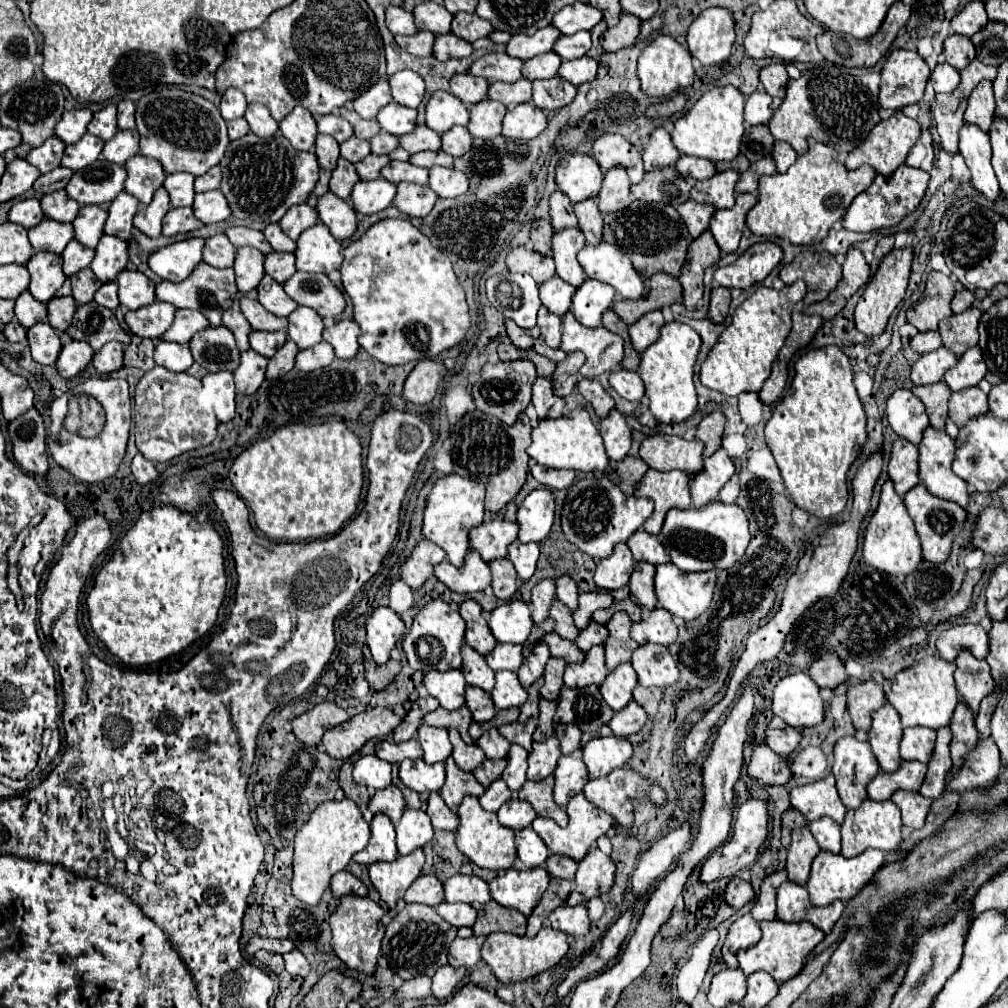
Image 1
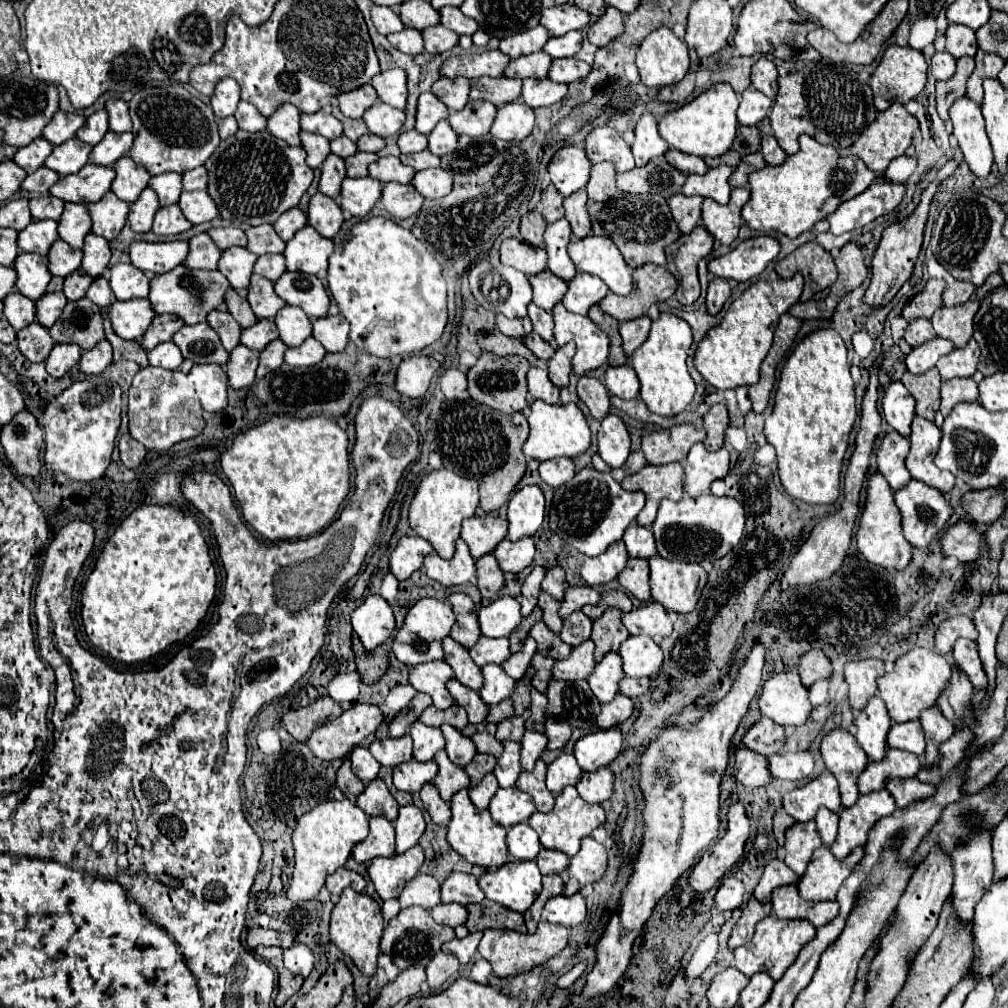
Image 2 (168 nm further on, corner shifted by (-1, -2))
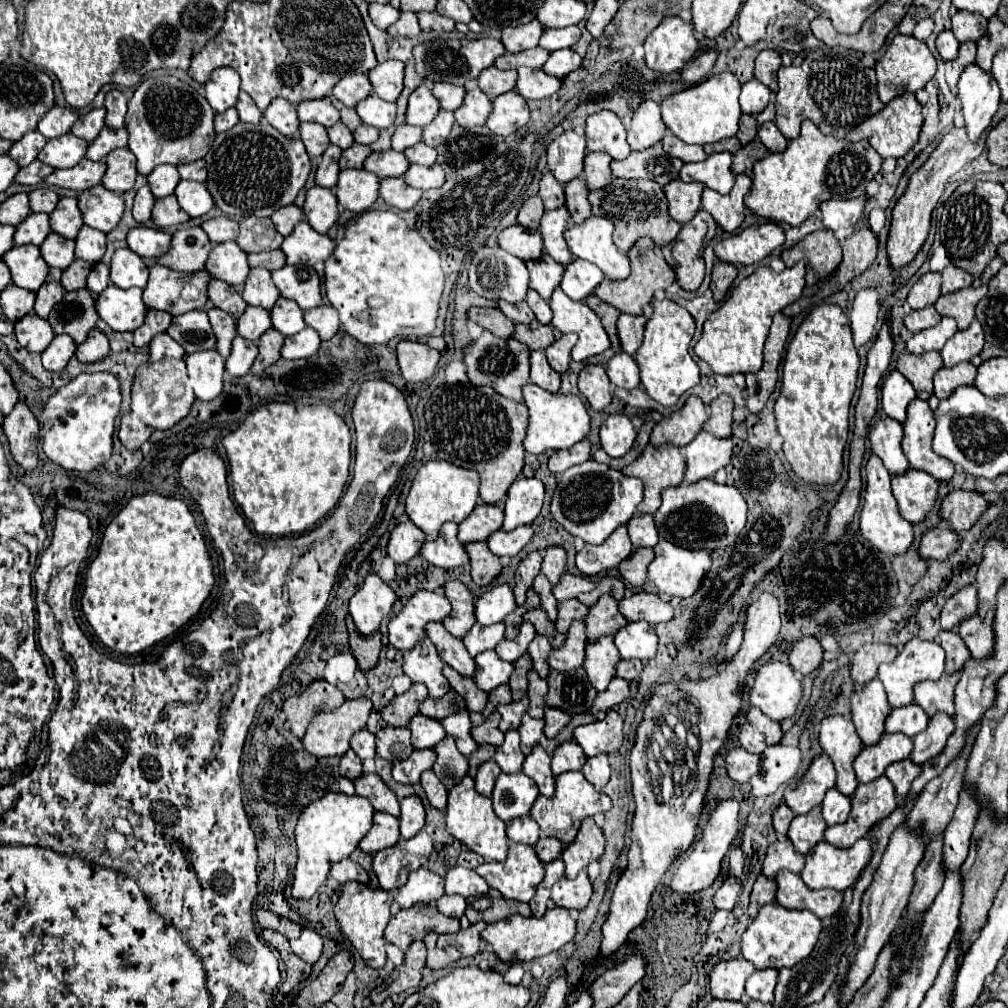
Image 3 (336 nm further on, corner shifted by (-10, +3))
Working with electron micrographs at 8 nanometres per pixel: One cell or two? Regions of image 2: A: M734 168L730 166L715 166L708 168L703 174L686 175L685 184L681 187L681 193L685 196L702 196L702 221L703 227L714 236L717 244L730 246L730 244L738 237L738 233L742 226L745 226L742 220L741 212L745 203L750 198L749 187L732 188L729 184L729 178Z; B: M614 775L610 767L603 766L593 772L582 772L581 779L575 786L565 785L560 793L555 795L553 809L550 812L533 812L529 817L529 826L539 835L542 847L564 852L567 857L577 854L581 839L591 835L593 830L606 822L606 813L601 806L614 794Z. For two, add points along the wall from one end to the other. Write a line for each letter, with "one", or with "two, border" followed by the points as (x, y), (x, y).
A: two, border (732, 188), (729, 199), (724, 204), (709, 197), (704, 198)
B: two, border (575, 786), (577, 794), (582, 799), (600, 805)

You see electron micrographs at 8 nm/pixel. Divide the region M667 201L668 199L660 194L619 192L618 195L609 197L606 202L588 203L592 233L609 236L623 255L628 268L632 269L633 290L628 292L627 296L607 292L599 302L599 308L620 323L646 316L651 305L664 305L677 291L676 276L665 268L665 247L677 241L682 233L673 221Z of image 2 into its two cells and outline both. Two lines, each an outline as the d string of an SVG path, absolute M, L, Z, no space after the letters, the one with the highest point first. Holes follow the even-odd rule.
M618 193L609 197L606 202L588 203L588 212L592 233L609 236L615 247L621 252L629 269L653 263L663 266L666 264L665 247L677 241L682 235L679 227L673 221L668 199L660 194Z
M645 263L632 269L633 290L627 296L621 296L614 292L607 292L606 296L599 302L599 308L609 316L613 316L618 322L625 322L646 316L649 307L653 304L664 305L665 301L672 298L677 291L676 276L673 276L665 265L660 266L653 263Z

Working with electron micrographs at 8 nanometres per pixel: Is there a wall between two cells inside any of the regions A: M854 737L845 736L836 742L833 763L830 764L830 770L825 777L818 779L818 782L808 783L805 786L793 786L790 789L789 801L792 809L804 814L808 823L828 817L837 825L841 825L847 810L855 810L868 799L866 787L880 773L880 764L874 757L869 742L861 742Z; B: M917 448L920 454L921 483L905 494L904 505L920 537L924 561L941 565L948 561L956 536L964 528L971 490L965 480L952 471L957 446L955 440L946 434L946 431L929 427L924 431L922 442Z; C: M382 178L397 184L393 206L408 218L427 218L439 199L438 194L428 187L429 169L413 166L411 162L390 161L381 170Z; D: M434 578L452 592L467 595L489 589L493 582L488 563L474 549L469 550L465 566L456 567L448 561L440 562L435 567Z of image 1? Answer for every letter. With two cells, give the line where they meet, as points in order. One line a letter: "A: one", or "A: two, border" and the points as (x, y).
A: two, border (829, 770), (834, 777), (839, 798), (847, 809)
B: two, border (920, 483), (937, 497), (955, 501), (966, 509)
C: two, border (397, 185), (401, 181), (427, 185)
D: one

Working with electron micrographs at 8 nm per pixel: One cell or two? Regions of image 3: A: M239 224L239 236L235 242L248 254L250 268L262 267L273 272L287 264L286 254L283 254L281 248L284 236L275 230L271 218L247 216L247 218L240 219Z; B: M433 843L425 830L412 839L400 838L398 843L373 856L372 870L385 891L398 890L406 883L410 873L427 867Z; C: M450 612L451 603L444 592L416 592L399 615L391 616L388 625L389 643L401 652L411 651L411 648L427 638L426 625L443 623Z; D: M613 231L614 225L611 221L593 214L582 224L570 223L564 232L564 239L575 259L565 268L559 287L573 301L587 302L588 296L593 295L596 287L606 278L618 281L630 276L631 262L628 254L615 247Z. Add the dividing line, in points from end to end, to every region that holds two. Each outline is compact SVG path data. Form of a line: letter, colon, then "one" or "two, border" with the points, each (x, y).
A: two, border (280, 248), (262, 252), (250, 252), (248, 254)
B: one
C: one
D: two, border (575, 258), (579, 257), (593, 262), (606, 277)

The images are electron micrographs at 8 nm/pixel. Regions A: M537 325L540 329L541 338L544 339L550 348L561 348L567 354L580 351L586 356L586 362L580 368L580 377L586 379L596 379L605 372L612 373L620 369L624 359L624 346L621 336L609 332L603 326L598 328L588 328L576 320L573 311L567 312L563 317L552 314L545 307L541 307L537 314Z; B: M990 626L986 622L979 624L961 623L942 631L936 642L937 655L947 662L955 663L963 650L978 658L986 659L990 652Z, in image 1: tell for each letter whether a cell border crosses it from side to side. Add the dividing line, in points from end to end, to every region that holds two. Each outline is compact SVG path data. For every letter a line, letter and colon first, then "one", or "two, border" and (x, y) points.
A: two, border (562, 317), (561, 332), (560, 347)
B: one

